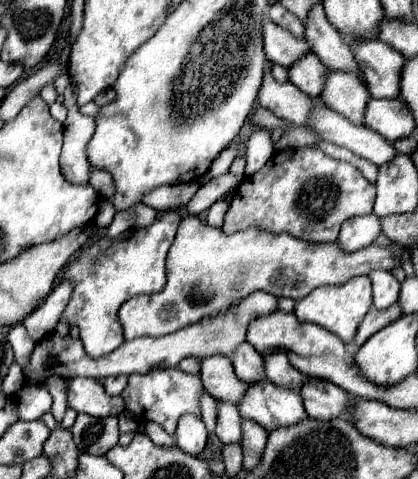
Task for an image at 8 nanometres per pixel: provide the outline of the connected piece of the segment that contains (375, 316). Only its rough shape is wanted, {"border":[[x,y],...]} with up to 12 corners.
{"border":[[400,302],[380,312],[370,308],[358,334],[356,346],[362,346],[374,332],[388,326],[402,314]]}

